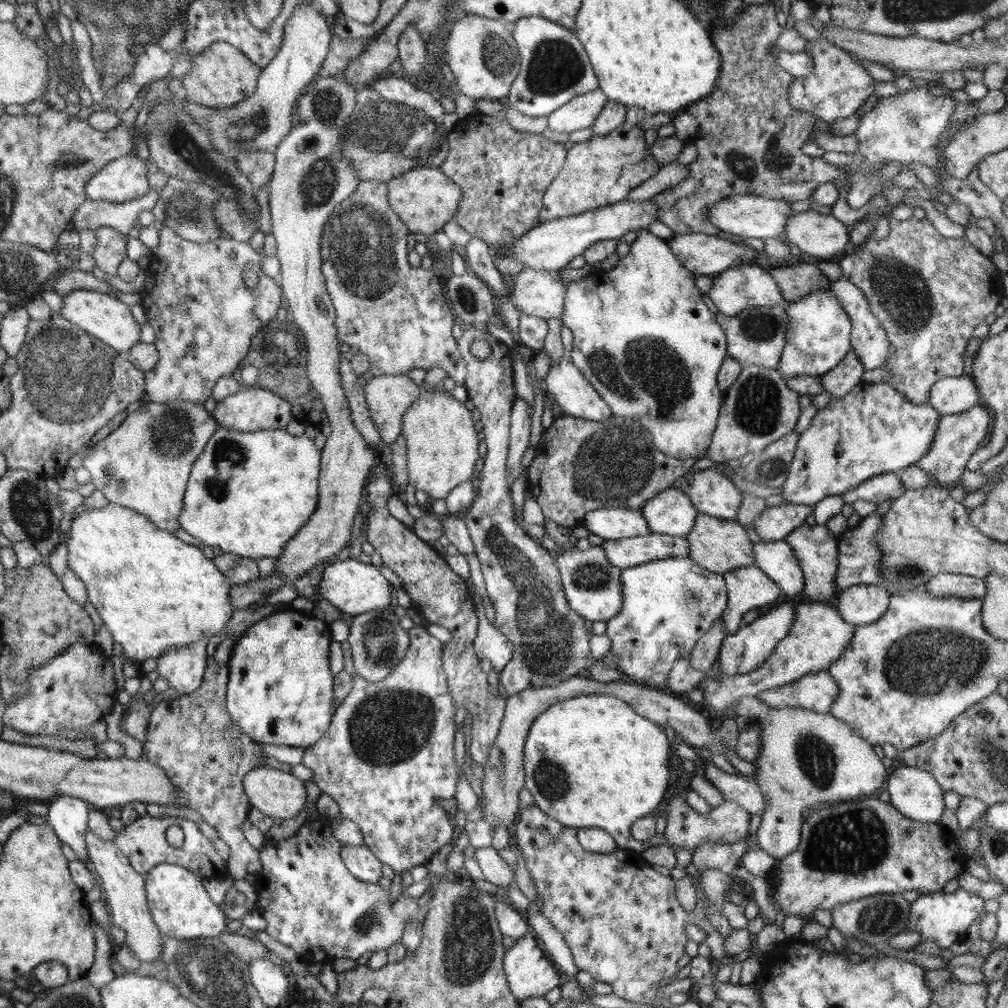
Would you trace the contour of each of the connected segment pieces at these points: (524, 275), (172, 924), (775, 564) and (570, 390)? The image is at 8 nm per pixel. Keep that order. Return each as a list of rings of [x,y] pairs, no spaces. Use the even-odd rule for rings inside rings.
[[[524,267],[514,276],[514,284],[510,286],[511,300],[516,309],[522,314],[536,316],[542,319],[563,318],[563,305],[565,304],[568,284],[560,278],[560,270],[543,271]]]
[[[156,864],[145,876],[148,909],[158,929],[176,940],[214,938],[227,928],[228,919],[214,904],[204,888],[202,878],[176,864]]]
[[[785,539],[779,541],[752,542],[754,564],[768,576],[782,592],[788,596],[800,594],[804,590],[804,571],[790,543]]]
[[[567,356],[550,368],[544,380],[546,394],[552,394],[565,415],[594,422],[608,420],[613,415],[608,404]]]

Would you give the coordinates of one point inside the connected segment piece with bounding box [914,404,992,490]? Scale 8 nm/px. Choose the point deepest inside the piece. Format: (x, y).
(958, 435)

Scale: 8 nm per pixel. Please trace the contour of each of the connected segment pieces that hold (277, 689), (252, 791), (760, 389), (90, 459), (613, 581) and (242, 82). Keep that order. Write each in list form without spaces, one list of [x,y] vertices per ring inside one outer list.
[[[285,608],[254,623],[238,638],[228,660],[226,708],[253,741],[308,748],[330,728],[336,704],[330,671],[329,624]]]
[[[258,767],[244,776],[244,791],[250,805],[272,819],[294,819],[305,808],[305,782],[271,767]]]
[[[759,365],[744,368],[740,377],[723,393],[716,428],[704,457],[723,463],[741,459],[749,452],[762,452],[772,442],[795,431],[802,412],[798,397],[797,392],[788,388],[779,370]]]
[[[172,399],[168,403],[149,401],[138,410],[127,414],[126,419],[104,440],[100,440],[93,448],[84,446],[78,453],[82,455],[82,466],[88,469],[91,482],[112,502],[140,512],[160,530],[174,533],[180,527],[180,512],[184,510],[184,494],[187,488],[192,464],[204,452],[207,443],[212,439],[218,421],[206,411],[202,403],[194,403],[184,399]]]
[[[591,545],[587,550],[566,547],[553,553],[560,571],[564,595],[572,611],[580,613],[589,624],[594,621],[610,620],[620,612],[624,600],[621,580],[623,572],[621,568],[608,561],[600,545]]]
[[[211,43],[196,55],[192,70],[180,78],[182,92],[190,103],[208,108],[228,108],[252,96],[262,69],[230,43]]]

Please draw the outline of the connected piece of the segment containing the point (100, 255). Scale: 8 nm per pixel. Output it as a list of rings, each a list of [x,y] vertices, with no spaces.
[[[103,226],[102,229],[95,232],[98,240],[92,254],[95,265],[116,282],[118,266],[127,257],[126,240],[129,235],[122,234],[108,226]]]

